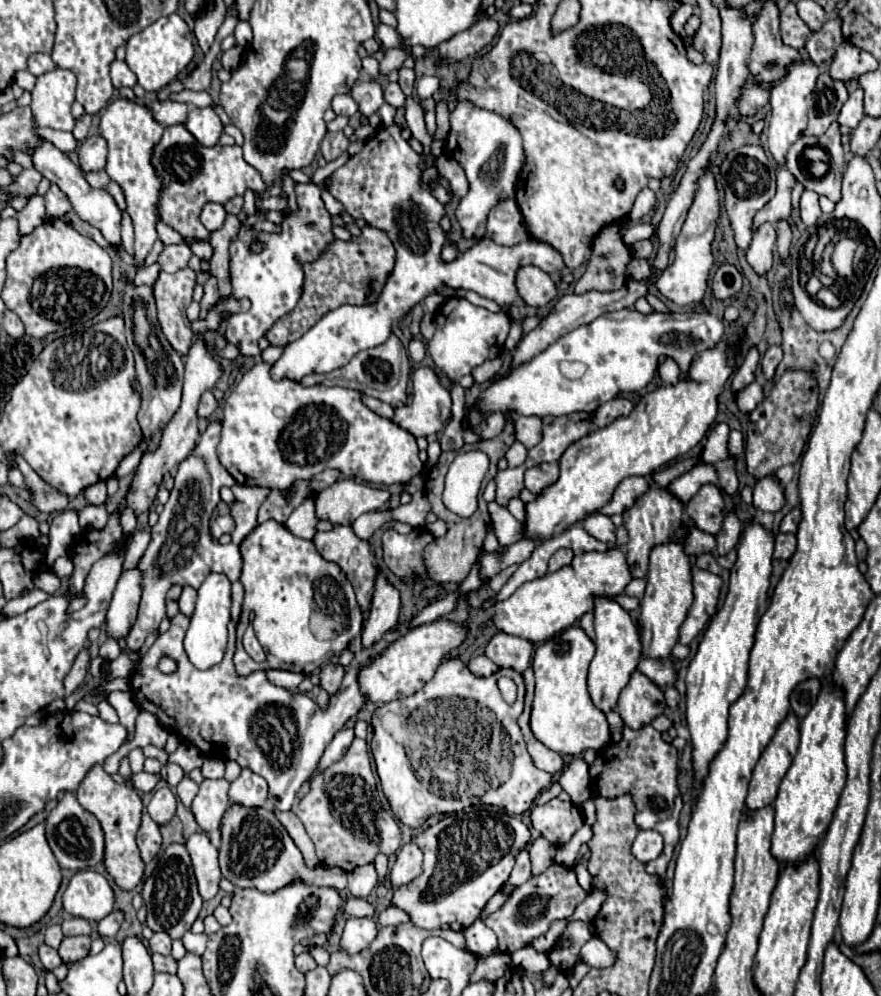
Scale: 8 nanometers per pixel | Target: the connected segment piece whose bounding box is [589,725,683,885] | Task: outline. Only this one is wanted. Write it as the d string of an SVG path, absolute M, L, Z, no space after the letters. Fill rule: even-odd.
M651 725L633 731L633 729L623 729L623 739L619 743L611 743L605 749L599 751L593 767L589 769L591 775L591 787L593 791L599 791L603 797L613 797L621 793L633 793L637 813L635 813L635 823L641 829L655 829L661 833L665 847L663 853L647 863L647 873L659 877L659 883L665 885L665 873L667 865L673 857L675 847L679 845L679 813L683 809L679 785L677 785L677 773L679 773L679 755L677 749L661 739L661 733L655 731Z

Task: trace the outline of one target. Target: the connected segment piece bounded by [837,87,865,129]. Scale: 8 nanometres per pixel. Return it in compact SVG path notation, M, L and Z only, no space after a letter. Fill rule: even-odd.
M857 87L857 89L849 95L847 103L843 105L843 109L841 109L837 121L839 121L841 125L847 125L847 127L855 129L863 117L865 117L865 111L863 111L863 89Z

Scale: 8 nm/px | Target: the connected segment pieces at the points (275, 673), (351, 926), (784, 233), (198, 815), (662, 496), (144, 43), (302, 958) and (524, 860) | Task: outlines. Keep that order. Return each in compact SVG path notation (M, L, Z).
M269 669L269 671L267 671L267 679L269 679L273 685L279 685L279 687L289 689L289 691L295 691L297 685L305 679L305 675L303 675L303 673L293 673L293 671Z
M349 917L343 937L341 937L341 947L347 953L359 953L359 949L365 949L377 935L377 923L371 917Z
M779 221L779 229L777 229L777 253L781 259L787 257L789 253L789 245L791 245L791 229L787 225L787 221Z
M205 779L199 785L199 793L193 799L193 817L197 821L197 825L201 827L201 831L211 833L217 831L221 827L221 819L225 815L225 811L229 809L229 781L225 779Z
M655 485L649 487L649 491L639 497L633 507L629 507L623 513L625 519L625 529L629 531L629 543L627 543L627 563L631 567L633 577L645 577L647 575L647 563L649 563L649 551L659 545L659 543L667 543L675 531L675 527L679 525L683 517L683 503L667 489L659 489Z
M177 13L157 19L127 41L127 65L137 75L137 81L145 91L159 91L175 81L177 75L191 63L193 55L195 49L189 27Z
M301 953L299 957L295 957L295 965L297 965L297 969L301 973L307 973L307 971L311 971L311 969L317 967L317 963L313 961L313 957L309 953Z
M523 849L519 855L517 855L517 863L511 871L511 877L507 879L507 883L519 887L523 881L527 881L531 877L531 861L529 861L529 851Z

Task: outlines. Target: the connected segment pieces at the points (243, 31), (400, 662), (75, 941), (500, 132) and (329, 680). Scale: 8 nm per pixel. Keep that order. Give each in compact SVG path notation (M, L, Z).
M243 19L237 21L235 39L237 39L237 43L239 43L241 47L251 45L251 41L253 41L253 33L251 33L251 25L249 25L249 21L243 21Z
M439 619L407 631L397 641L393 641L381 655L375 655L373 663L359 673L359 683L363 693L367 695L367 701L381 705L419 691L433 677L445 655L449 655L465 641L467 641L467 625L447 619Z
M65 937L61 947L59 947L59 955L61 959L69 965L75 963L79 959L85 959L89 955L91 949L91 937Z
M461 101L451 111L451 131L445 139L445 147L459 161L459 165L463 165L469 179L469 193L461 199L455 213L457 221L461 223L465 237L481 239L485 235L485 221L491 207L503 197L513 197L515 193L515 181L525 163L521 133L499 113L481 109L471 101Z
M329 663L323 671L321 671L321 687L329 693L329 697L333 697L339 687L341 687L341 681L343 681L343 667L341 665L335 665L335 663Z

